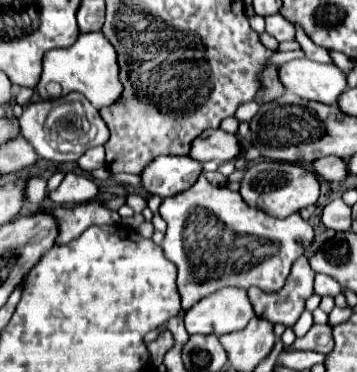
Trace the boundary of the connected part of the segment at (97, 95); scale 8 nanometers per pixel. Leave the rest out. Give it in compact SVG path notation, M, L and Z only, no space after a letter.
M80 33L76 43L66 49L52 49L44 53L42 75L38 81L40 99L56 99L64 97L70 91L82 93L96 109L112 105L116 97L120 97L120 81L118 81L118 65L116 65L116 49L106 41L106 37L96 33Z

